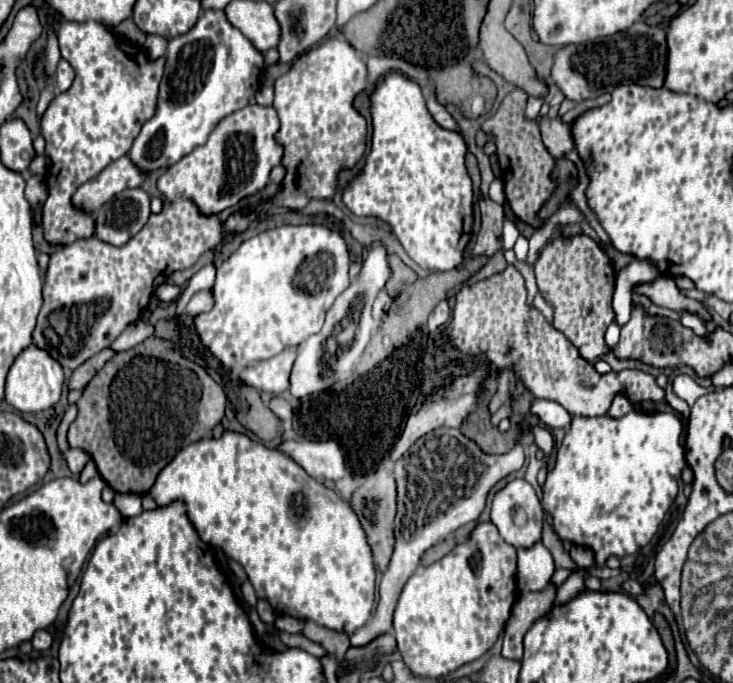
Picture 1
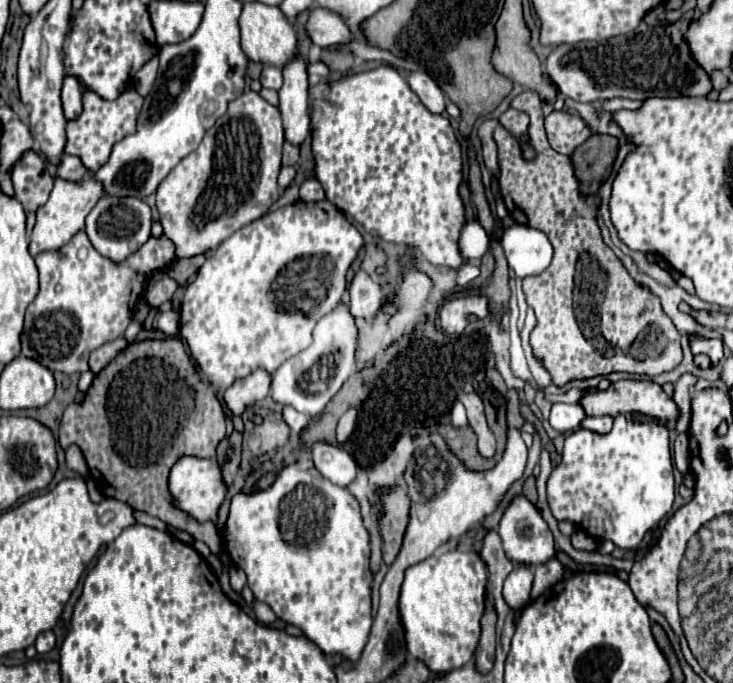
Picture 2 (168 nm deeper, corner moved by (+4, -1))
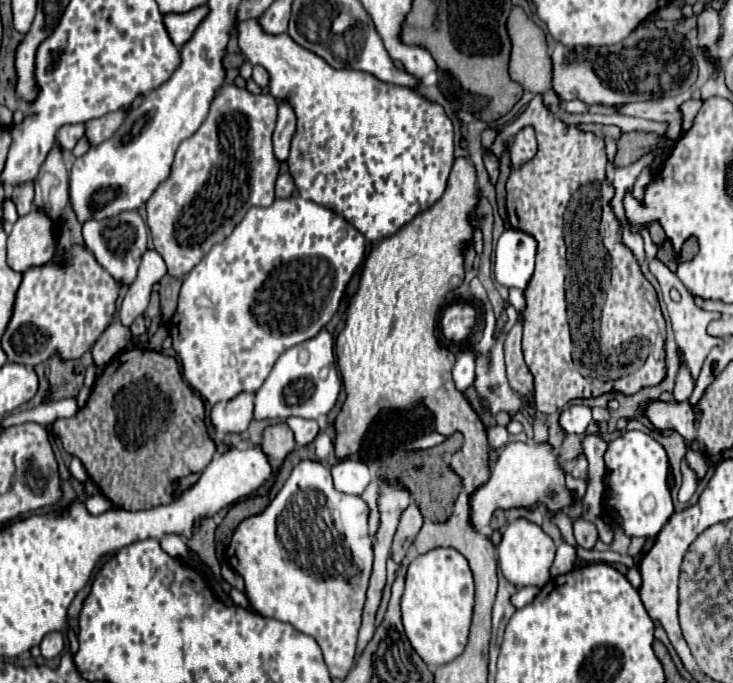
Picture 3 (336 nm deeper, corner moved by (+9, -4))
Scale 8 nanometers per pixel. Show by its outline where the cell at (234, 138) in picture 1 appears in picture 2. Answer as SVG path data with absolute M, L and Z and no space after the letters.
M253 90L243 92L239 98L229 102L227 112L205 132L199 148L187 154L157 188L159 222L163 226L163 234L175 246L175 258L181 260L213 252L223 240L237 232L237 228L261 218L271 204L279 200L277 176L281 170L283 142L281 114L277 106L263 100Z

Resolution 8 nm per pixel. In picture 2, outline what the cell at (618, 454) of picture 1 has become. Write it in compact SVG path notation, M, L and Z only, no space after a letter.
M623 414L615 416L613 430L605 436L579 428L565 438L563 460L547 482L547 496L557 520L571 520L595 540L613 540L625 550L637 548L647 530L657 528L673 506L669 430L659 424L631 422Z

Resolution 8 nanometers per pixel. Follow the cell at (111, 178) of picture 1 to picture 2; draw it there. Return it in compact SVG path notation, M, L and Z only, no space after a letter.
M85 176L81 184L57 178L49 200L37 210L37 220L31 230L31 240L29 240L31 256L39 252L47 252L47 250L59 250L61 246L65 246L79 230L83 230L85 216L89 214L93 204L97 204L101 196L103 196L101 184L97 184L97 180L93 180L91 176Z

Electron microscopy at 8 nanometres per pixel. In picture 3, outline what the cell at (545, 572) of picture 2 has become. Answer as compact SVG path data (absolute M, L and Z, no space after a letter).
M562 543L556 551L556 559L552 563L552 571L550 571L550 577L556 577L556 575L562 575L566 571L570 571L574 567L574 561L576 561L576 549Z

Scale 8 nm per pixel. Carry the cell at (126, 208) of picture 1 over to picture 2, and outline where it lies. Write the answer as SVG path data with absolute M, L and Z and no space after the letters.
M103 196L93 210L85 218L85 232L91 240L91 244L107 256L113 262L123 262L127 260L133 252L137 252L151 236L151 208L137 198L113 198L113 196Z

